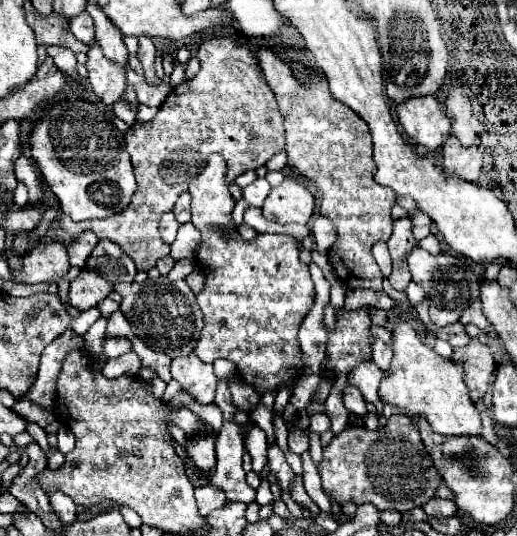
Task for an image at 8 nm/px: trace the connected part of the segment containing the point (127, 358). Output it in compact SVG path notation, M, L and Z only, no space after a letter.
M131 351L131 353L125 353L121 357L115 357L115 359L109 359L103 367L103 375L109 377L109 379L115 379L115 377L121 377L121 375L137 375L137 371L141 369L141 361L139 357Z

